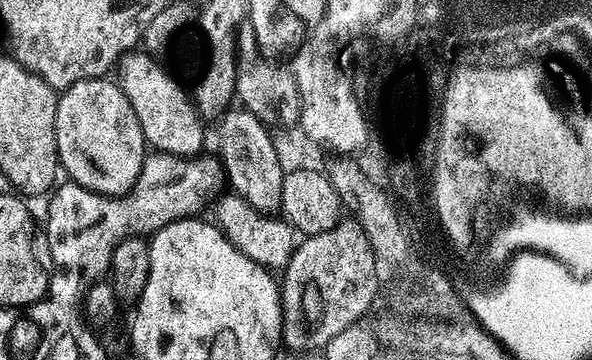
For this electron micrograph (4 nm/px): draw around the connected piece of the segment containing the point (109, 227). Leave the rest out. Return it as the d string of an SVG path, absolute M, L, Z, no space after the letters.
M145 154L140 176L131 193L119 197L99 195L83 183L61 182L47 196L48 251L52 254L53 265L111 268L112 251L118 241L131 235L148 237L174 221L199 216L204 201L217 194L220 179L222 183L221 160L215 154L208 154L199 157Z

